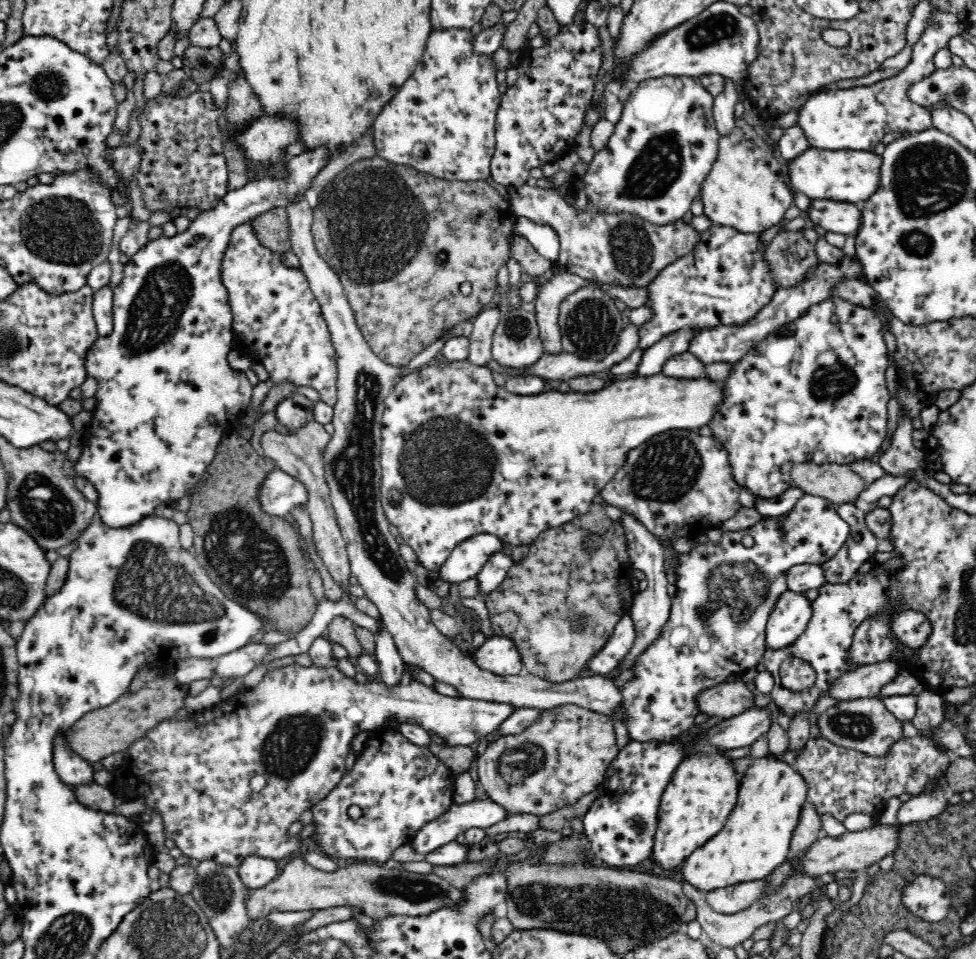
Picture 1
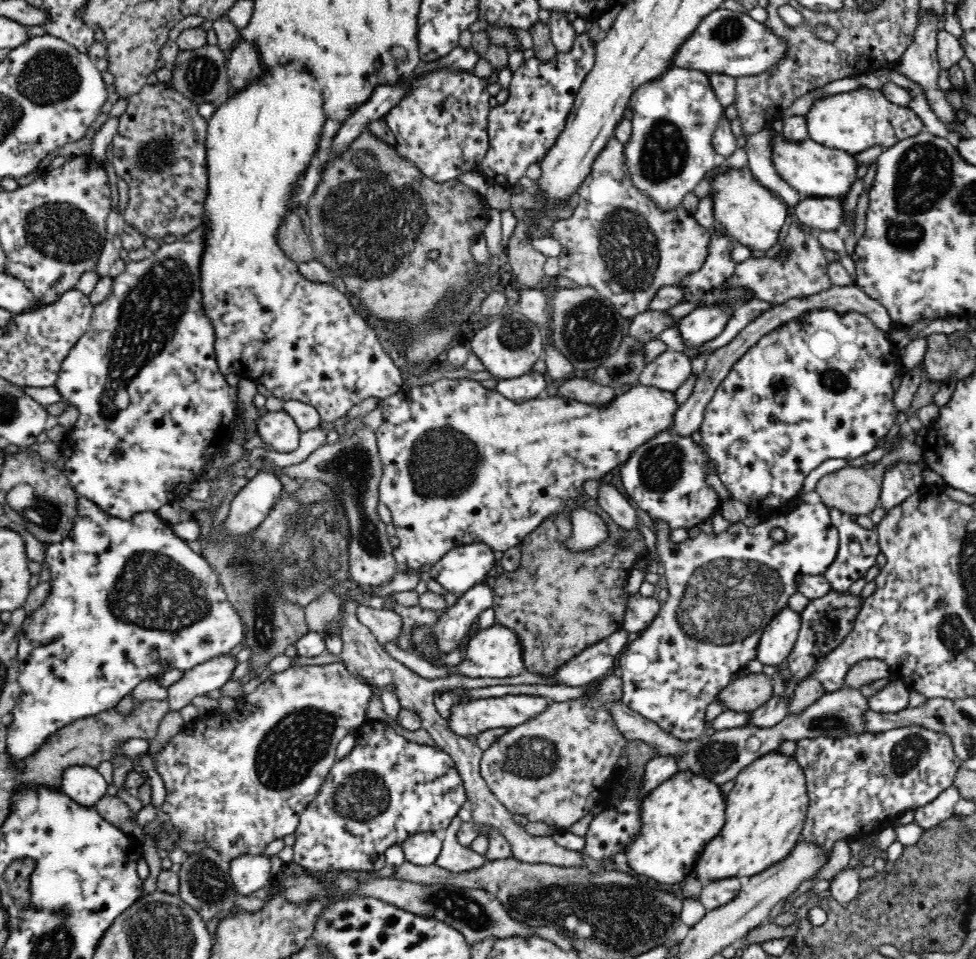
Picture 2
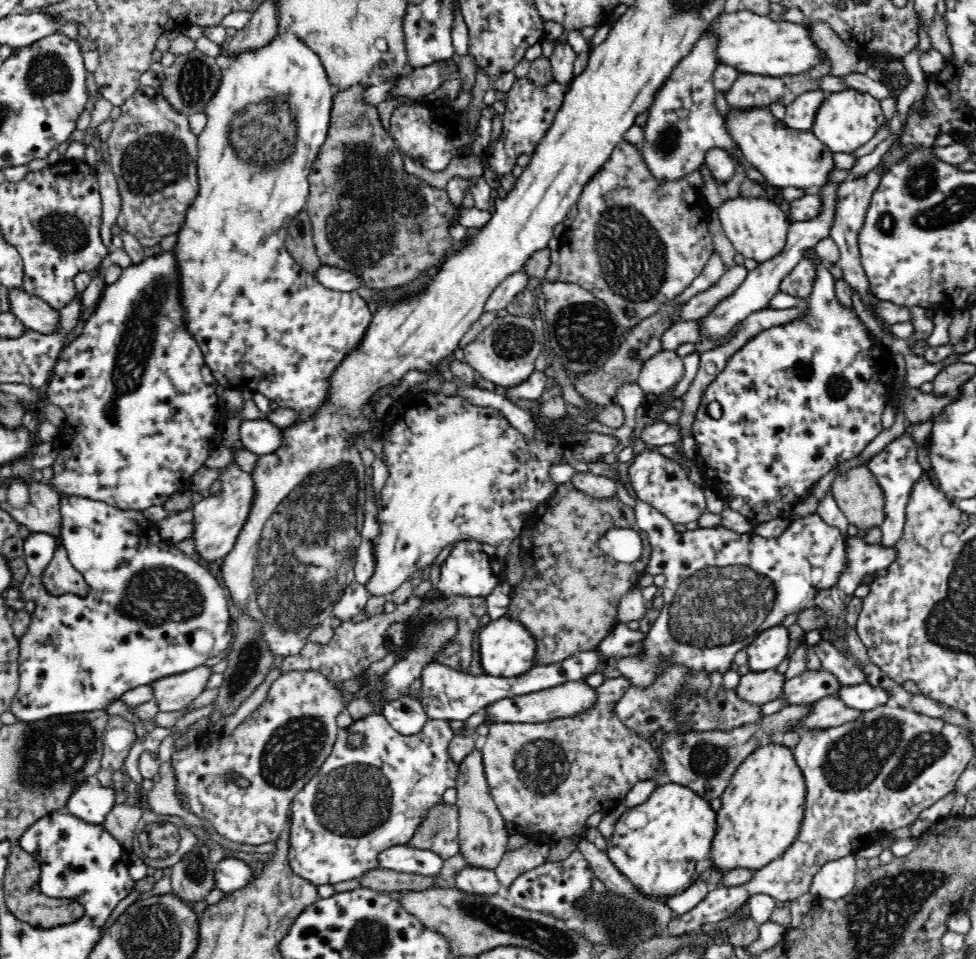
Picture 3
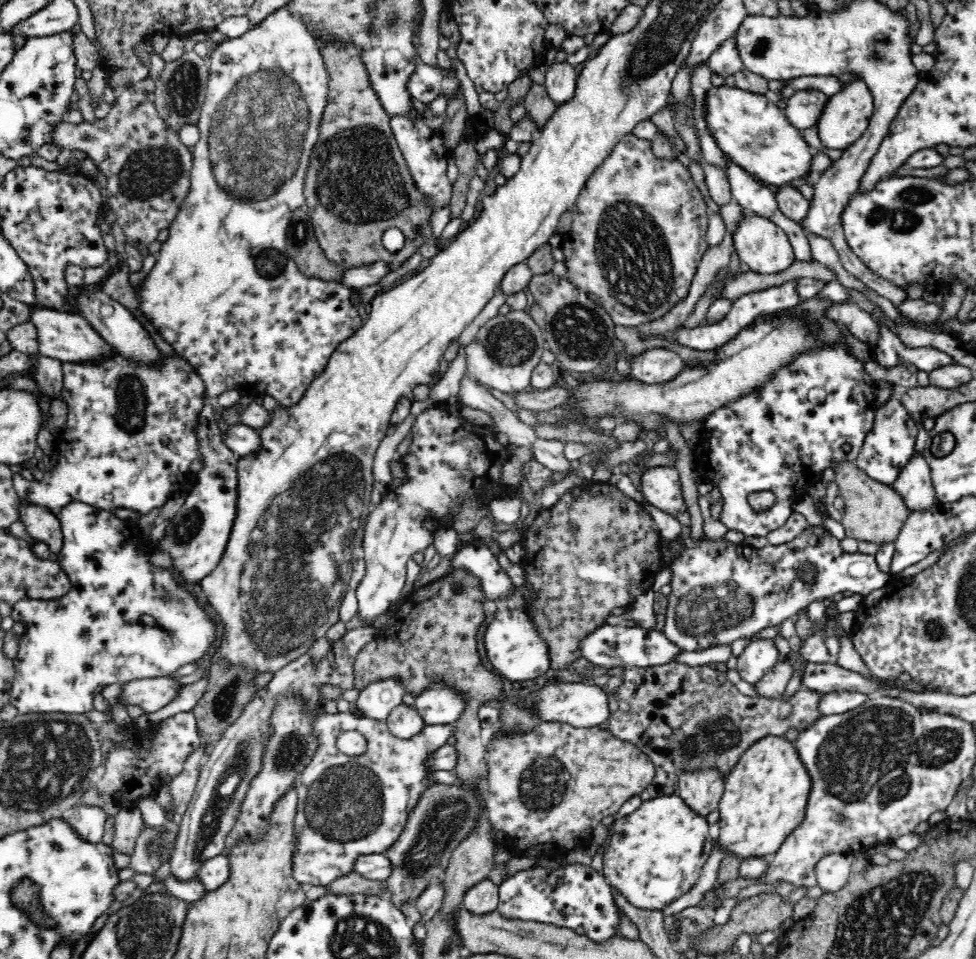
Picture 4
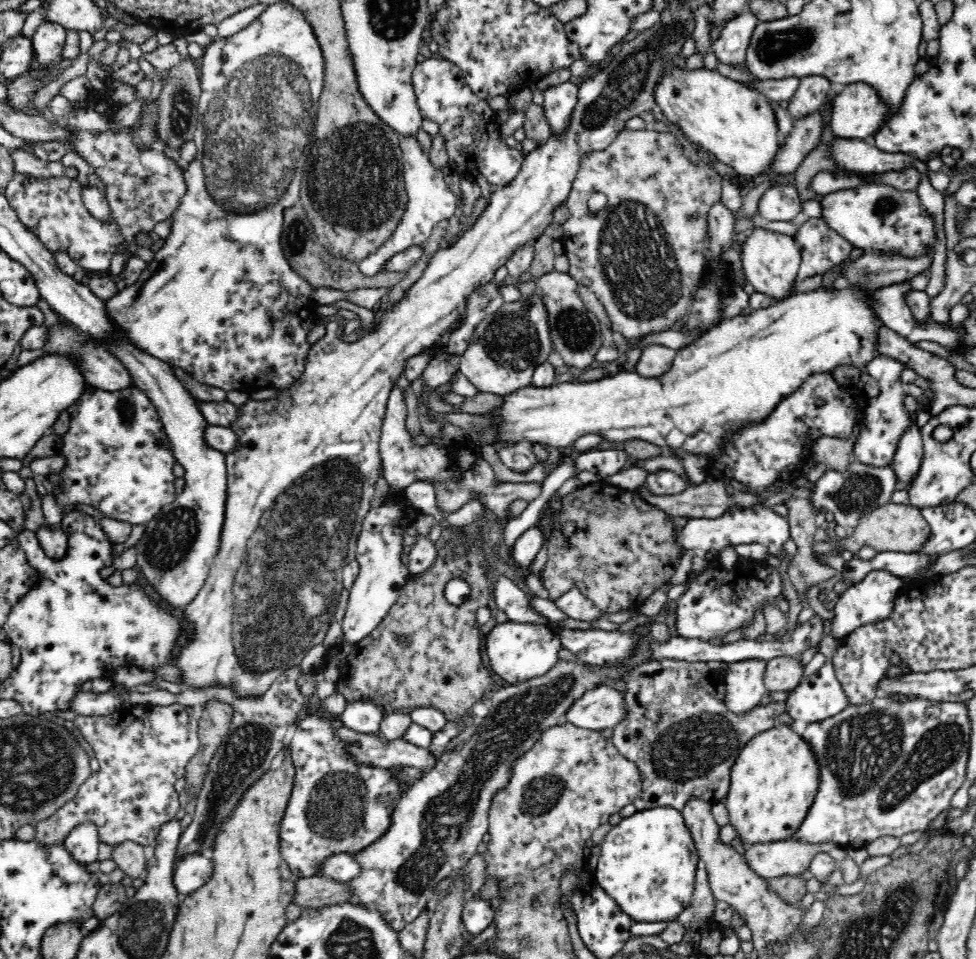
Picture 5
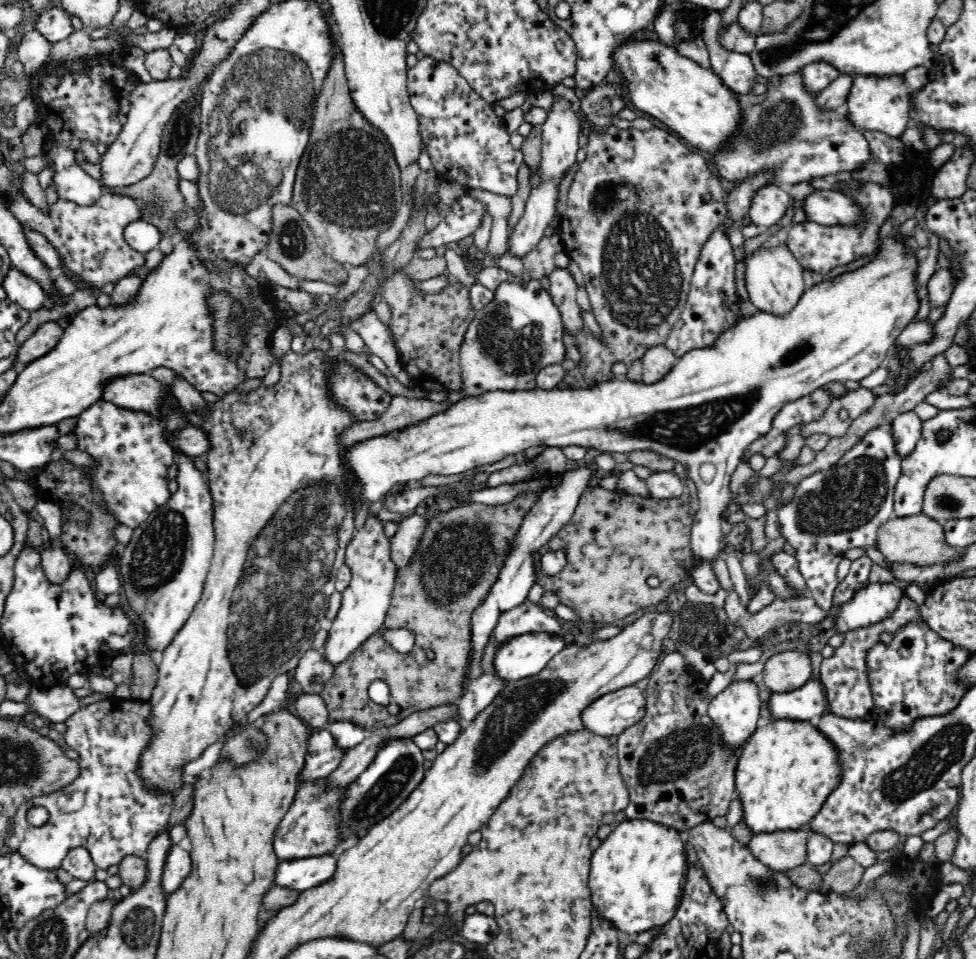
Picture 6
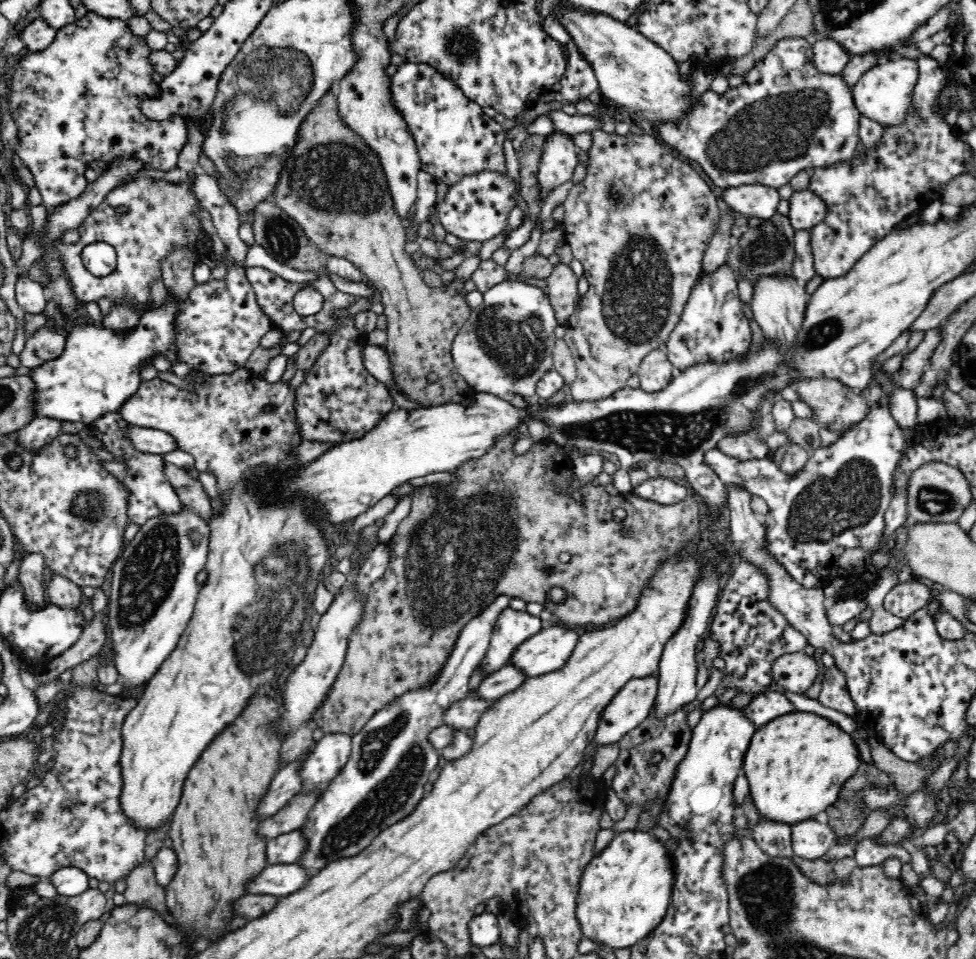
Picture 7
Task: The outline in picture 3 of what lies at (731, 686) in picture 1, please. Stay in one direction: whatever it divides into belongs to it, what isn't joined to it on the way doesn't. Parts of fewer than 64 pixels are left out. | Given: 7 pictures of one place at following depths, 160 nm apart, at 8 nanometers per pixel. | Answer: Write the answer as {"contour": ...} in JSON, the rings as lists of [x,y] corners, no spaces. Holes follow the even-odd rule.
{"contour":[[[777,669],[759,673],[750,671],[740,677],[735,691],[746,702],[765,705],[783,694],[783,686],[786,681],[784,674],[777,671]]]}

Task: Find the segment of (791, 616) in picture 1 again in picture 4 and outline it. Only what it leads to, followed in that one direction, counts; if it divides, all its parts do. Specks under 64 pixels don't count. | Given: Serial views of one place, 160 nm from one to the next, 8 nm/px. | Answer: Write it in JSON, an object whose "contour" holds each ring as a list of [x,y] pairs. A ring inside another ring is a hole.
{"contour":[[[756,640],[737,656],[736,670],[742,680],[755,685],[780,658],[772,640]]]}

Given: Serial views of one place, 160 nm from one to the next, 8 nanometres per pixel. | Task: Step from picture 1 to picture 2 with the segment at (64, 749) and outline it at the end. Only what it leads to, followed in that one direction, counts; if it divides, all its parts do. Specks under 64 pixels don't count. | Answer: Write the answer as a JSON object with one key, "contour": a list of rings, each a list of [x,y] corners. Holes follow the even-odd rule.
{"contour":[[[71,766],[62,775],[63,793],[86,809],[95,808],[95,804],[108,795],[107,787],[104,777],[92,767]]]}

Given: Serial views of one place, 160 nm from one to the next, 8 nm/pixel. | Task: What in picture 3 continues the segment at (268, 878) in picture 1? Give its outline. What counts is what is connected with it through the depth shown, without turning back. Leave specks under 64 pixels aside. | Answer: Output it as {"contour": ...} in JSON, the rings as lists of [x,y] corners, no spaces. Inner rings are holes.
{"contour":[[[233,857],[222,859],[215,865],[214,885],[224,893],[244,888],[250,880],[253,871],[244,861]]]}

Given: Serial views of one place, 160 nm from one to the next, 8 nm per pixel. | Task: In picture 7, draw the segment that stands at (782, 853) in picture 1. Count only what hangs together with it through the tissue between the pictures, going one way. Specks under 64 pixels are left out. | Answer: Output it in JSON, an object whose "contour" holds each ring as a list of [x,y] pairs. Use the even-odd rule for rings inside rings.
{"contour":[[[794,710],[755,729],[742,769],[761,816],[792,825],[824,812],[836,800],[846,780],[858,772],[861,761],[851,734],[842,732],[826,717]]]}

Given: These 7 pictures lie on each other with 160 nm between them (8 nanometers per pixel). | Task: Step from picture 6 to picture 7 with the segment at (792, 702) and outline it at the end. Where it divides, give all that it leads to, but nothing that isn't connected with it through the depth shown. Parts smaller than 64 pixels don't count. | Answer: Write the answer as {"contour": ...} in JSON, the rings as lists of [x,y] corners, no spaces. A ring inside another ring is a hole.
{"contour":[[[766,690],[758,693],[742,707],[742,715],[754,723],[754,728],[759,729],[777,716],[792,713],[795,709],[786,696],[780,692]]]}

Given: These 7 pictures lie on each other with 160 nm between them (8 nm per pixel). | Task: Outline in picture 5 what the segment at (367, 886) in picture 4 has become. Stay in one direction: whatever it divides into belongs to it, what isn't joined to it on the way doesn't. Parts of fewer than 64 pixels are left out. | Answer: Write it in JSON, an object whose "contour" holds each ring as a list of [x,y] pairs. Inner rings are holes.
{"contour":[[[316,875],[306,878],[295,877],[292,891],[292,903],[299,905],[304,911],[356,900],[356,897],[350,895],[346,883],[334,882],[330,878]]]}

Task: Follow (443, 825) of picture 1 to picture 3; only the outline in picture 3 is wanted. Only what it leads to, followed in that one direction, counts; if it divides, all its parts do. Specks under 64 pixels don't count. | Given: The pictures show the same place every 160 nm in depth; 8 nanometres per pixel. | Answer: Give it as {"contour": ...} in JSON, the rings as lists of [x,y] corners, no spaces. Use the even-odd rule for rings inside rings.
{"contour":[[[398,845],[382,850],[376,856],[376,868],[394,870],[426,877],[436,877],[443,861],[438,853],[426,849],[412,849],[408,845]]]}

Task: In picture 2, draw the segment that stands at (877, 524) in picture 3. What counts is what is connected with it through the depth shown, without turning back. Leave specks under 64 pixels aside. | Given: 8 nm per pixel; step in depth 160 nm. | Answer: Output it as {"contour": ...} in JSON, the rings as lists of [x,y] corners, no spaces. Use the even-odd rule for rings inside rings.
{"contour":[[[904,441],[890,455],[884,455],[878,462],[858,467],[848,465],[836,472],[823,476],[818,481],[815,491],[821,496],[823,504],[828,508],[836,508],[850,516],[856,515],[860,517],[862,515],[869,517],[880,506],[879,498],[884,470],[890,462],[894,462],[898,458],[907,460],[908,462],[920,462],[920,460],[923,460],[923,447],[918,447],[918,445],[912,445],[912,443]]]}

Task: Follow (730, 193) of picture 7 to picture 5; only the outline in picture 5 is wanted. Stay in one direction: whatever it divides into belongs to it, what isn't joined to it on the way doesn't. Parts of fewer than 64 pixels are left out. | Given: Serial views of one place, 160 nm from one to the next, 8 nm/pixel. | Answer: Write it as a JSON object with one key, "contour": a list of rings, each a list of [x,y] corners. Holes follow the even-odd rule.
{"contour":[[[793,183],[778,185],[770,187],[762,194],[757,204],[757,213],[772,222],[786,222],[801,211],[802,203]]]}

